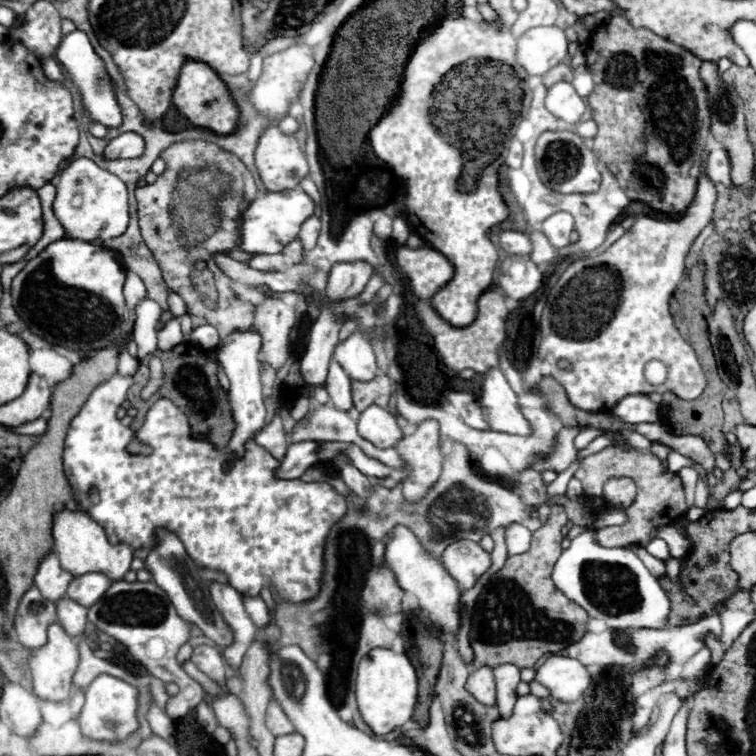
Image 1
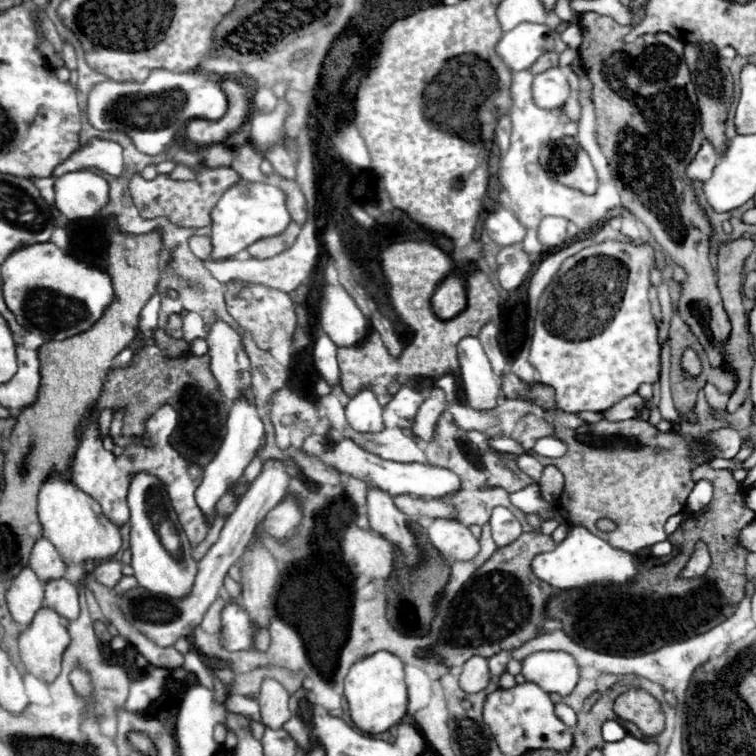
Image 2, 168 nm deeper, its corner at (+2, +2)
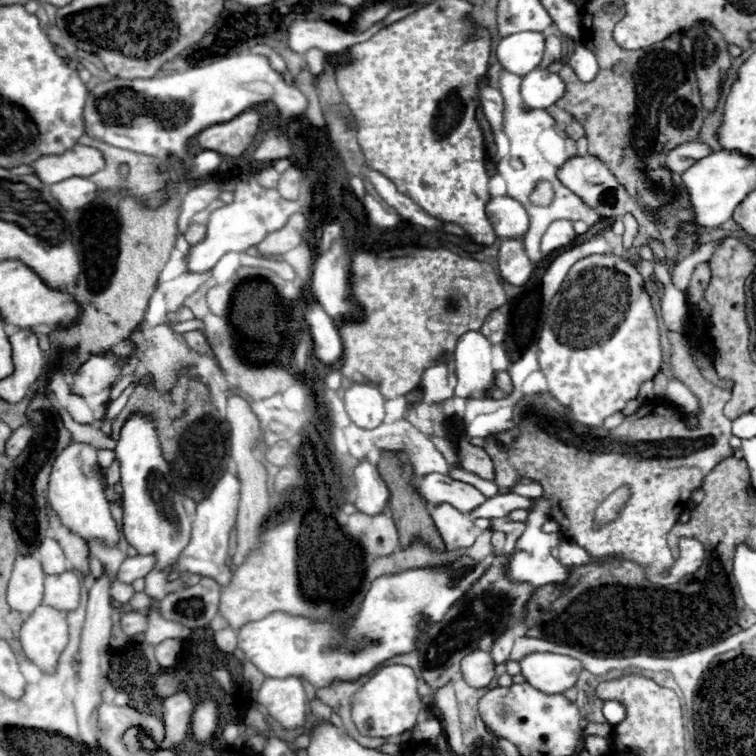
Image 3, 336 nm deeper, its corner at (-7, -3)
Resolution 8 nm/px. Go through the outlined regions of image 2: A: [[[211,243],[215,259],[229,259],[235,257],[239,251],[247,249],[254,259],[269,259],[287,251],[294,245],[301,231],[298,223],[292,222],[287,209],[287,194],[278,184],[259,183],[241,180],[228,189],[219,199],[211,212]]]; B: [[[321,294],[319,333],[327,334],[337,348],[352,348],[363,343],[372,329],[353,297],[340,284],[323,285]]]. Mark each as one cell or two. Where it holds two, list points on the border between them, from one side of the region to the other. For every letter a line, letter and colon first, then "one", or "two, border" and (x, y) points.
A: two, border (292, 222), (279, 234), (256, 240), (246, 248)
B: one

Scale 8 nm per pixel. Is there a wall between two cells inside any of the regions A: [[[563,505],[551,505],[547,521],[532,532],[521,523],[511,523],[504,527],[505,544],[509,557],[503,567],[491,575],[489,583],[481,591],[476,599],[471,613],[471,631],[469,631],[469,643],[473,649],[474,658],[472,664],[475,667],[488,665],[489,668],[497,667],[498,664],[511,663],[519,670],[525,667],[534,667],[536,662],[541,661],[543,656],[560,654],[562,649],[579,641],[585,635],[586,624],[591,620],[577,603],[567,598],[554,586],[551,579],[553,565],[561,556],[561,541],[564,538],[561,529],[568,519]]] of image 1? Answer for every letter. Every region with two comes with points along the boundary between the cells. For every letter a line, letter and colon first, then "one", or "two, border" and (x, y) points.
A: two, border (532, 532), (528, 547), (523, 552), (509, 556)

